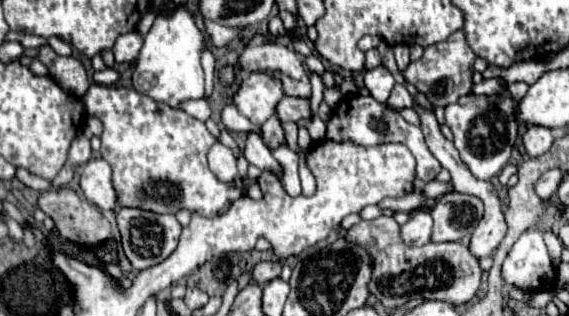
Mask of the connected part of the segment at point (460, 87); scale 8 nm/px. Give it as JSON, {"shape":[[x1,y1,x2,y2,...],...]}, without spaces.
{"shape":[[456,31,446,41,440,41,436,45,430,45,424,49,422,59,410,61,410,65,402,71,404,79,412,83,434,107,444,107,450,103,456,103,462,95,468,95,472,91,472,73,474,73,474,59,476,55,468,47,464,33]]}

